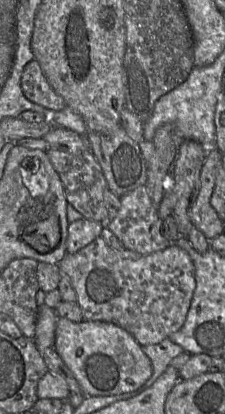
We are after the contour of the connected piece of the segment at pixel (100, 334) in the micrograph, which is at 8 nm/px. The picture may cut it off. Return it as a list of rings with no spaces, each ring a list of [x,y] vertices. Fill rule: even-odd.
[[[59,317],[55,348],[86,396],[111,396],[139,389],[152,375],[152,364],[142,346],[125,329],[105,321],[72,322]]]

